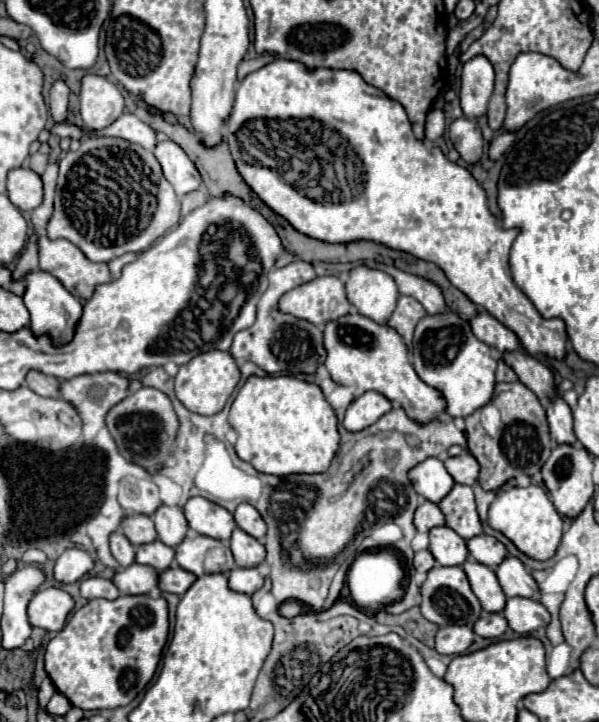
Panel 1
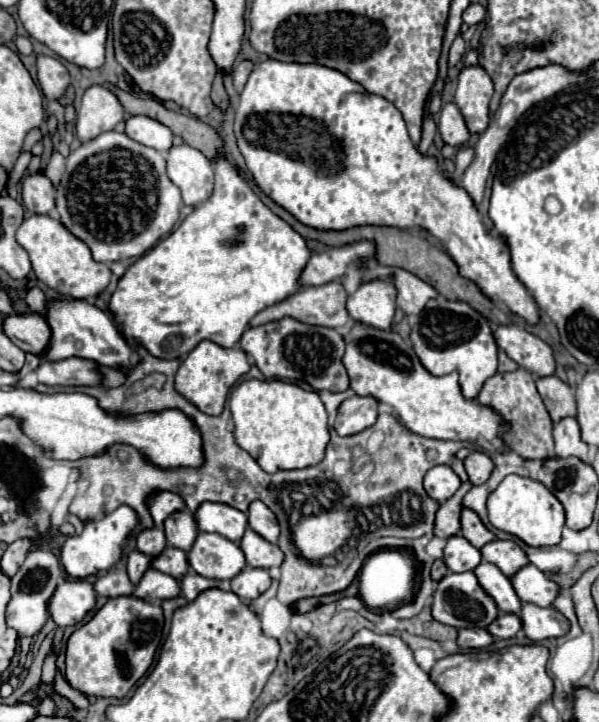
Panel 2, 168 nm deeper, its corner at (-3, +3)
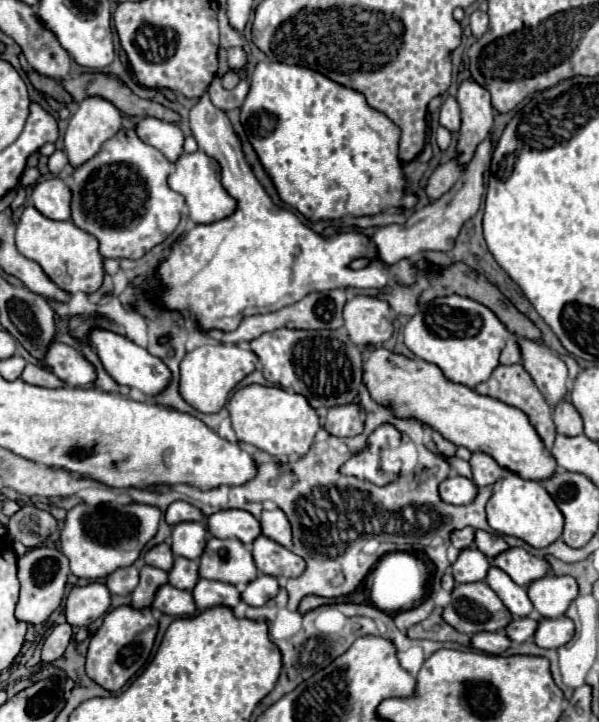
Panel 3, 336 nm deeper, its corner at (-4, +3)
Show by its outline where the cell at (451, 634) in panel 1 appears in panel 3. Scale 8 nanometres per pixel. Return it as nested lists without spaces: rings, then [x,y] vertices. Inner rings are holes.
[[[503,630],[477,632],[477,634],[471,636],[471,646],[475,650],[487,652],[487,654],[503,654],[511,646],[511,640],[507,638],[507,634]]]

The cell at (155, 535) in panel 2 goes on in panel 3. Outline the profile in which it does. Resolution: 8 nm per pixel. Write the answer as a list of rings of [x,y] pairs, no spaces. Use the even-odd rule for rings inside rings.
[[[161,542],[161,544],[153,546],[151,550],[147,550],[145,562],[151,564],[151,566],[161,568],[161,570],[165,570],[165,572],[169,572],[169,566],[173,566],[173,552],[171,552],[169,544]]]

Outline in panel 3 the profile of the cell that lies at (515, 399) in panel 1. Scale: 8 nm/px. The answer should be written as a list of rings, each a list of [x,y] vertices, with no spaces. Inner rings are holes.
[[[513,364],[513,366],[497,366],[497,368],[493,370],[491,378],[485,380],[485,382],[481,382],[481,384],[475,388],[475,392],[483,394],[483,396],[497,398],[497,400],[501,400],[501,402],[505,402],[505,404],[509,404],[509,406],[515,406],[515,408],[519,408],[521,412],[525,412],[527,418],[531,420],[533,428],[537,430],[539,438],[543,440],[545,448],[551,450],[553,440],[555,440],[555,434],[557,434],[557,432],[555,432],[555,424],[553,424],[553,416],[551,416],[551,406],[547,404],[547,400],[543,398],[543,394],[537,390],[533,378],[529,376],[529,372],[523,370],[521,364]]]

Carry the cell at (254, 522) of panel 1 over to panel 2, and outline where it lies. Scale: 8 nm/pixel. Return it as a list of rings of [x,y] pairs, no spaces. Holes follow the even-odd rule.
[[[254,500],[250,504],[250,510],[248,510],[248,524],[254,532],[258,532],[262,538],[266,538],[268,542],[276,544],[278,542],[278,536],[280,536],[280,526],[278,526],[278,520],[276,516],[272,514],[272,510],[268,506],[264,506],[264,502],[260,500]]]

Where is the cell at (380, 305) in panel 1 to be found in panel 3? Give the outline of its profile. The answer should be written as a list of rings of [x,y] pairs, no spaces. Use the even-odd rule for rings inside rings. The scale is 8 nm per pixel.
[[[355,296],[343,308],[345,328],[353,344],[383,344],[393,334],[393,316],[385,300]]]

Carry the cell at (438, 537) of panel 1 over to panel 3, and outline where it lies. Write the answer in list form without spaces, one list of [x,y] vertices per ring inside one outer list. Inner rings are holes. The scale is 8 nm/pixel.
[[[475,546],[461,550],[457,560],[451,564],[453,578],[459,584],[461,582],[479,582],[479,580],[485,580],[489,566],[491,566],[489,558],[485,554],[481,554]]]

